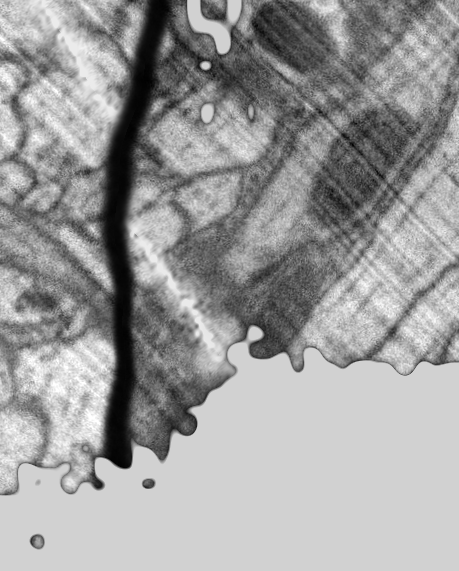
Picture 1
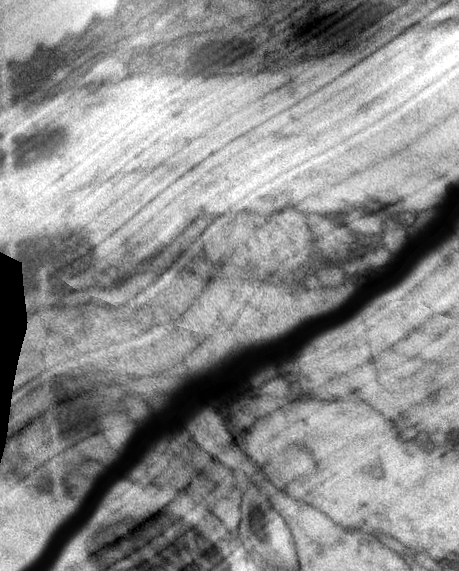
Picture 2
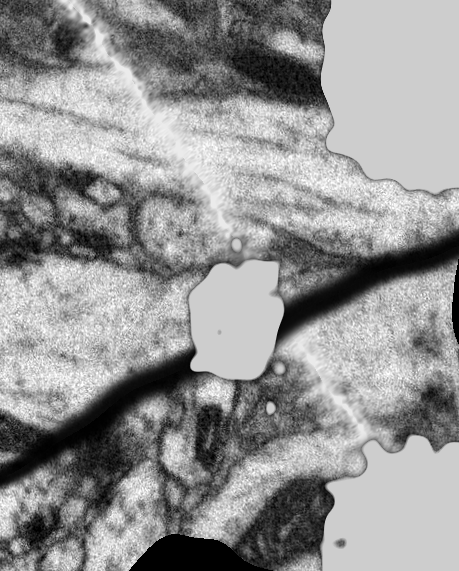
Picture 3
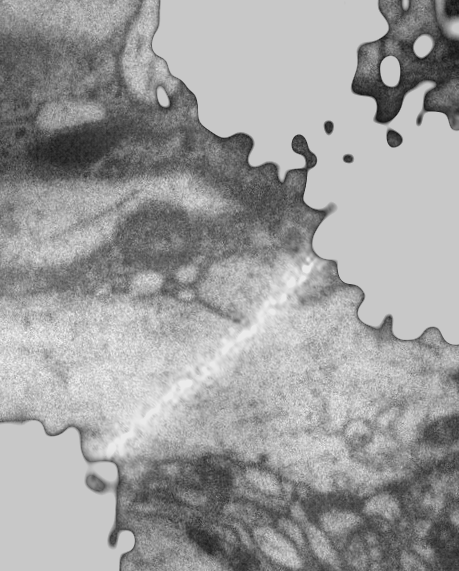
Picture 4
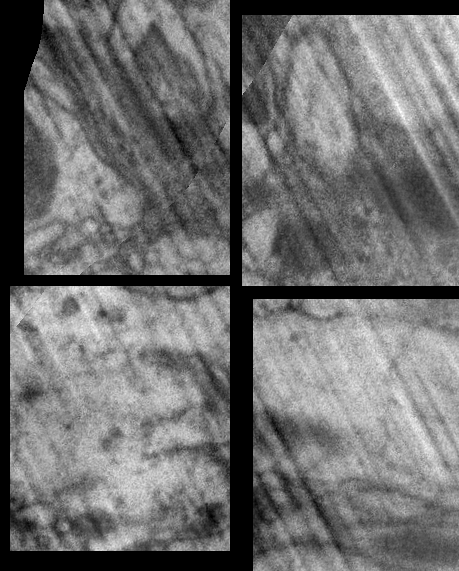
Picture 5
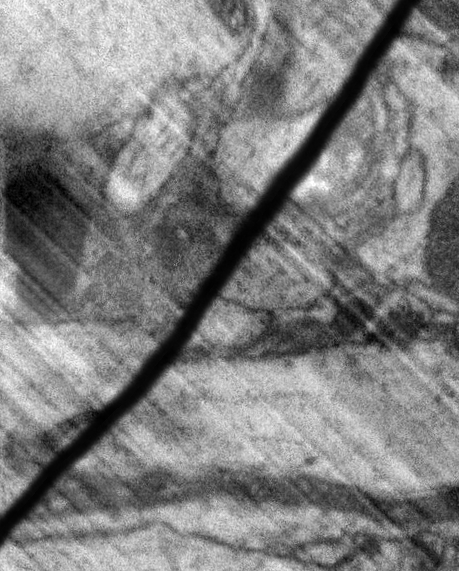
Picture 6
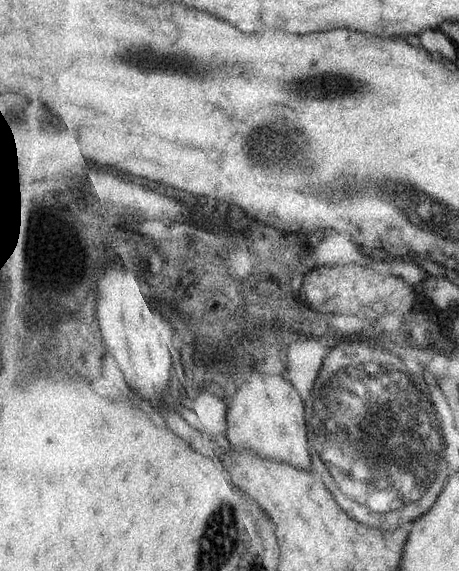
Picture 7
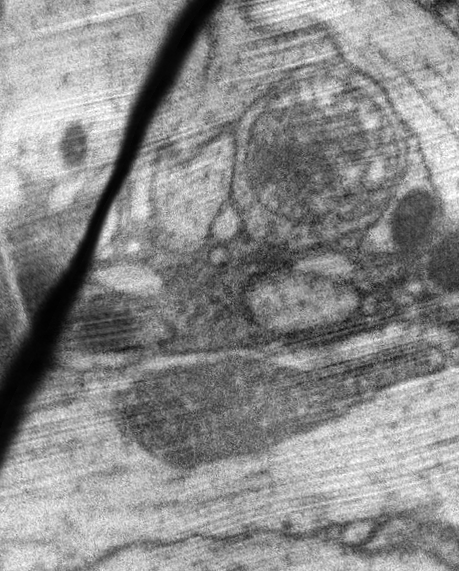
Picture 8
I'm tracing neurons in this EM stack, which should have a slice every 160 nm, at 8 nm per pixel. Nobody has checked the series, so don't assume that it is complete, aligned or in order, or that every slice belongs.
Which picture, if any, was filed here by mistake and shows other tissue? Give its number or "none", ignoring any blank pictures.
1

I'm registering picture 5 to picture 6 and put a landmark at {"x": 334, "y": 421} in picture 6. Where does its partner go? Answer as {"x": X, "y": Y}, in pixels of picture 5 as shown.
{"x": 92, "y": 403}

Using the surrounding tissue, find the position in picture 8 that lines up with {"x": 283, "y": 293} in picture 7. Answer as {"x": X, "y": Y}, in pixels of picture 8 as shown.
{"x": 211, "y": 280}

